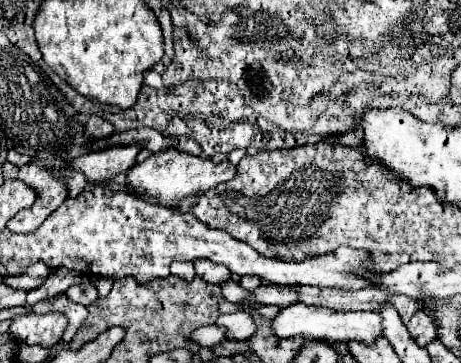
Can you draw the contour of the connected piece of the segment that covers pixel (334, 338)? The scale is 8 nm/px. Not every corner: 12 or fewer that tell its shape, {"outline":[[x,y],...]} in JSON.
{"outline":[[294,304],[272,320],[280,338],[330,342],[380,336],[378,312]]}

